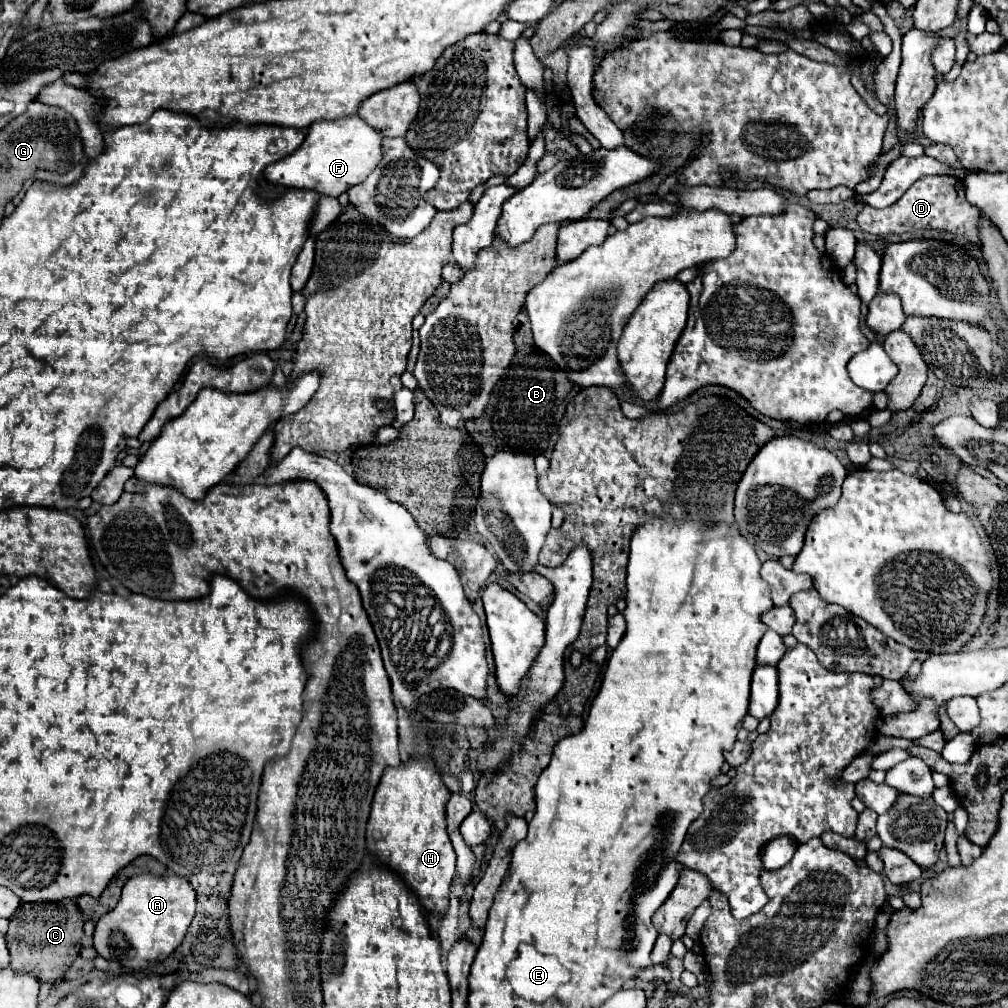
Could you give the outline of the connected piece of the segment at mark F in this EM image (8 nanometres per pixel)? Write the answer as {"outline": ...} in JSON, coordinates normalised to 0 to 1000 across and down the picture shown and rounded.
{"outline":[[[355,114],[335,120],[315,120],[308,124],[302,142],[288,156],[274,160],[264,168],[264,180],[284,188],[308,188],[317,193],[337,195],[349,184],[359,182],[379,158],[379,134],[365,126]]]}

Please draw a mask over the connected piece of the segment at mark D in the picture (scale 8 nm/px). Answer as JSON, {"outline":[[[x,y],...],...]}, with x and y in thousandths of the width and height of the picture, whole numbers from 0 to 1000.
{"outline":[[[923,174],[911,178],[887,203],[877,207],[867,207],[857,203],[857,207],[851,211],[851,223],[855,229],[879,235],[879,233],[895,233],[901,229],[913,229],[913,227],[931,227],[931,229],[944,229],[946,233],[954,235],[958,243],[974,245],[972,241],[972,209],[964,205],[956,195],[956,182],[948,176],[933,176]]]}

